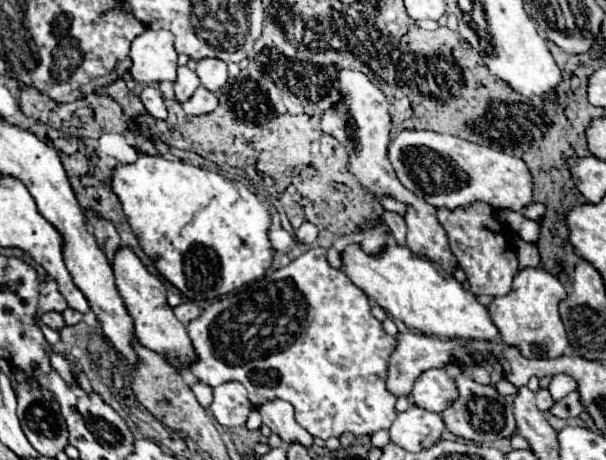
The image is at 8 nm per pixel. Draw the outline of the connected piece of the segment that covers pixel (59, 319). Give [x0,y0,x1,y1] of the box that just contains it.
[41,312,65,330]

